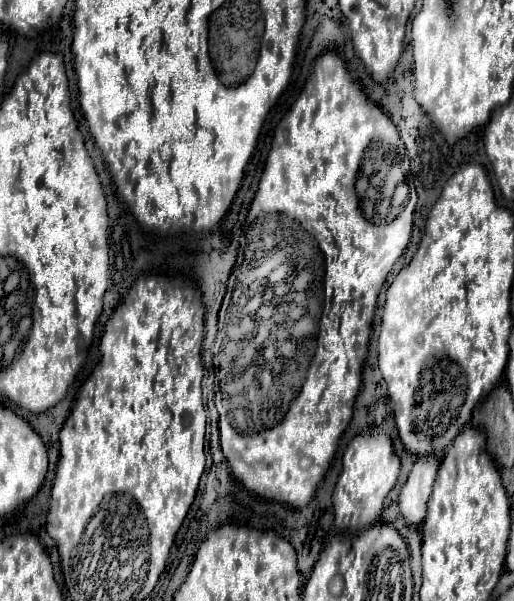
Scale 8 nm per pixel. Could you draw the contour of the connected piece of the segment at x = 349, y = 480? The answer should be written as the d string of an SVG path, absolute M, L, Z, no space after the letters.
M355 435L343 455L343 471L333 491L335 525L339 529L349 529L355 533L371 523L379 521L383 511L383 501L393 489L399 477L399 457L393 451L393 443L385 435Z

